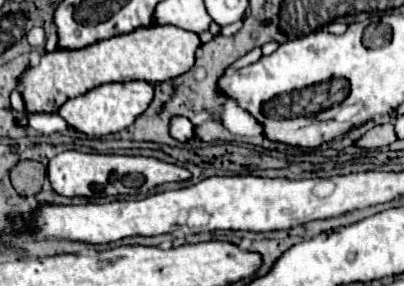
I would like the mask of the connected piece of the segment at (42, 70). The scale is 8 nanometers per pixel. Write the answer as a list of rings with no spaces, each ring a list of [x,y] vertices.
[[[143,26],[129,34],[95,42],[81,50],[53,50],[41,56],[37,66],[29,66],[21,78],[21,96],[27,112],[57,112],[69,98],[77,98],[107,82],[145,80],[149,84],[171,80],[187,72],[195,62],[199,36],[177,26]]]

